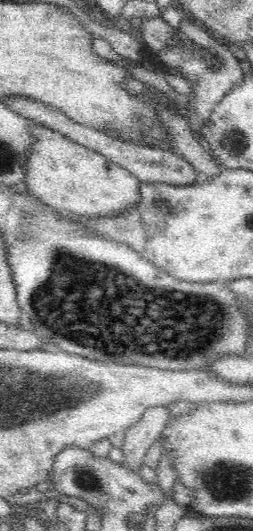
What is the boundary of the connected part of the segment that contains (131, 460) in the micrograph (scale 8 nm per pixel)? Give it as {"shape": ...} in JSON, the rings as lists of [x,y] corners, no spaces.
{"shape":[[[167,406],[150,407],[144,411],[141,419],[126,431],[124,444],[121,447],[124,453],[122,463],[129,470],[138,471],[140,465],[143,464],[147,449],[159,438],[172,416]]]}

